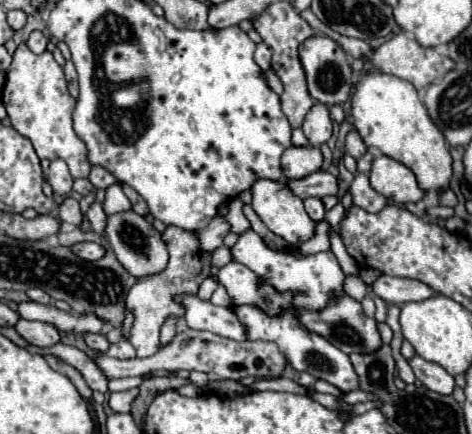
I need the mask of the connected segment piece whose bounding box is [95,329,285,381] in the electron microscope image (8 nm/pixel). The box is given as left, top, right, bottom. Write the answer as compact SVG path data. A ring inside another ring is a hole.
M185 329L183 333L177 333L175 339L159 349L155 355L145 357L145 359L129 359L129 361L121 361L121 359L111 359L105 353L99 353L99 357L95 359L95 363L103 369L103 373L109 379L115 377L139 377L151 371L201 371L207 373L211 379L233 379L239 381L243 377L279 377L281 371L285 369L285 359L279 353L275 343L267 343L267 341L231 341L225 337L219 337L211 331L193 331L193 329Z

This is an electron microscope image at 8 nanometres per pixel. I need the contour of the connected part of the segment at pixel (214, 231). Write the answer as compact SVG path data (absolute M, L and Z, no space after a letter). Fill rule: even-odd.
M215 217L213 221L211 221L211 225L207 225L207 229L201 229L199 233L197 233L197 237L199 237L199 247L203 249L203 251L215 251L217 247L221 247L223 245L223 237L227 235L227 231L229 231L229 225L225 223L225 219L223 217Z

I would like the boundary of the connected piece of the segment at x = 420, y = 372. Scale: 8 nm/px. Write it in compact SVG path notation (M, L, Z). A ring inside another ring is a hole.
M415 355L411 361L409 361L415 377L431 391L439 393L439 395L451 395L453 389L455 389L455 381L453 377L441 367L441 365L435 365L431 361L425 361L423 357Z

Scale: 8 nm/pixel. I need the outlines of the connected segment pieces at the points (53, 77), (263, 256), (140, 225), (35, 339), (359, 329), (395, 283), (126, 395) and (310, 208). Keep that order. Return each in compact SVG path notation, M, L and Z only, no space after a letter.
M19 45L13 53L13 63L5 73L5 87L1 89L1 95L11 127L33 143L39 159L63 159L69 165L73 179L83 179L89 175L91 165L87 163L87 147L75 135L71 125L75 99L67 91L63 67L57 65L49 51L35 55L27 45Z
M245 231L239 235L237 243L231 247L233 261L239 261L247 265L257 277L263 277L263 281L271 281L275 289L291 289L295 293L295 305L299 309L323 309L327 301L331 301L331 293L345 293L345 273L339 269L339 261L335 261L335 255L331 251L327 253L315 253L311 257L299 257L291 249L271 249L267 243L253 231Z
M135 211L115 213L107 219L107 239L111 249L115 251L119 263L133 275L133 277L149 277L151 273L161 273L167 267L167 247L163 245L161 235L153 229L151 221L137 215Z
M19 319L15 329L21 337L25 337L31 345L37 345L37 347L51 347L51 345L61 341L59 331L53 325L47 325L47 323Z
M345 295L343 299L339 299L339 303L325 307L319 313L309 313L309 311L299 311L299 321L303 323L305 329L325 337L329 343L333 343L337 349L341 349L343 353L351 355L351 353L375 353L375 349L379 349L379 345L383 345L381 335L377 331L377 323L375 319L367 317L361 309L361 303L357 303L355 299L351 299L349 295Z
M381 275L373 283L375 295L379 295L383 301L391 305L403 305L409 301L425 301L427 297L437 295L429 285L423 285L423 281L407 279L407 277L391 277Z
M137 389L123 391L123 393L111 393L109 395L109 407L117 413L129 413L131 401L137 397Z
M309 197L309 199L305 199L305 211L307 211L307 215L309 215L313 221L321 221L323 215L325 215L323 201L317 199L317 197Z

